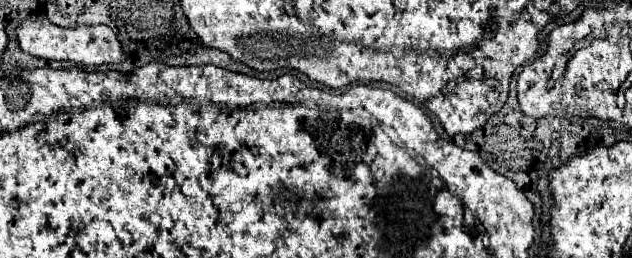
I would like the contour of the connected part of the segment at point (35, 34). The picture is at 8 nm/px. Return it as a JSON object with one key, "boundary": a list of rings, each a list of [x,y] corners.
{"boundary":[[[23,21],[17,29],[17,39],[21,51],[43,57],[49,61],[75,61],[81,65],[103,65],[103,63],[123,63],[125,53],[121,49],[119,39],[107,25],[95,25],[95,27],[75,27],[75,29],[63,29],[49,21]]]}

